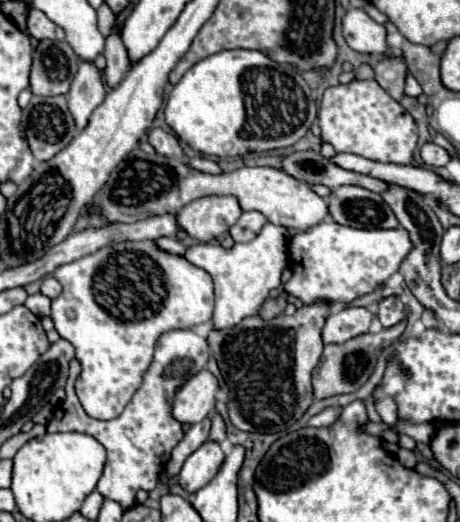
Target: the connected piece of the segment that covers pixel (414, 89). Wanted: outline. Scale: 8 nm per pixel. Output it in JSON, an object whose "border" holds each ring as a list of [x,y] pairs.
{"border":[[[407,70],[405,81],[405,95],[410,95],[410,97],[418,97],[418,95],[422,93],[422,87],[418,85],[418,81],[412,77],[412,73],[410,73],[409,70]]]}

